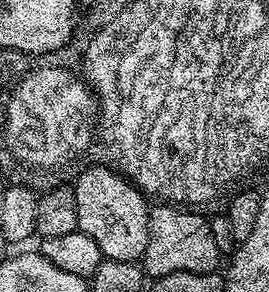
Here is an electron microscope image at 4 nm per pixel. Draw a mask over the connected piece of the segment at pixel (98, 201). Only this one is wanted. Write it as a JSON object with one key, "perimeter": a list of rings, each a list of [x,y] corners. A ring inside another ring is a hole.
{"perimeter":[[[112,168],[89,169],[73,189],[77,204],[77,227],[95,239],[102,258],[111,261],[140,262],[147,251],[149,211],[145,197],[132,180],[124,181],[114,175]]]}

